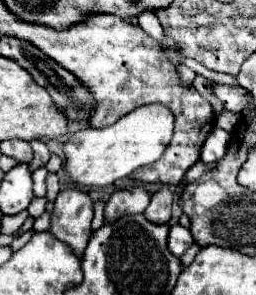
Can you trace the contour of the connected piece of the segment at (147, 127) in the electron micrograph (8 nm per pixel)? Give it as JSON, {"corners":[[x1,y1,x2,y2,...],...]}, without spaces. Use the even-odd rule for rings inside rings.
{"corners":[[144,105,110,127,80,129,64,145,64,173,78,187,106,187,134,169,154,163,168,147,174,131,174,115,164,105]]}

